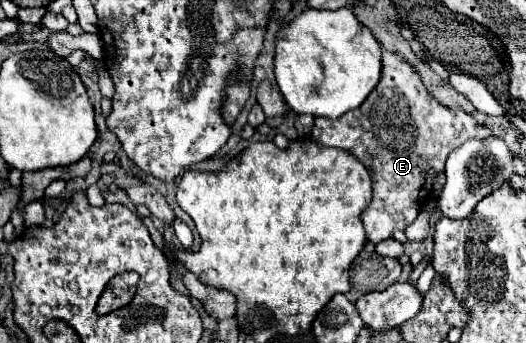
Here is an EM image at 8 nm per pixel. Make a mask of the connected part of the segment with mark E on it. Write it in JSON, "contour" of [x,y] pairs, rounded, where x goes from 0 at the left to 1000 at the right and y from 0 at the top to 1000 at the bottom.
{"contour":[[[726,137],[726,224],[719,236],[719,248],[711,254],[711,265],[696,283],[696,300],[688,300],[688,312],[669,324],[669,341],[662,353],[665,335],[650,335],[650,347],[601,347],[597,370],[589,382],[589,405],[597,405],[608,423],[624,423],[624,429],[643,429],[643,434],[658,434],[669,452],[677,452],[677,464],[700,493],[703,516],[707,516],[707,586],[703,598],[692,609],[688,621],[688,650],[696,668],[696,691],[700,703],[707,703],[711,714],[722,708],[726,697],[745,691],[745,673],[753,668],[772,668],[772,656],[779,656],[798,609],[802,592],[810,586],[825,516],[829,504],[844,499],[844,475],[848,475],[848,452],[863,434],[875,429],[878,411],[909,399],[932,399],[935,382],[913,359],[905,359],[905,347],[897,335],[890,335],[878,318],[852,318],[844,306],[837,306],[817,265],[810,265],[798,213],[779,195],[779,184],[772,172],[764,172],[764,160],[741,155]]]}

